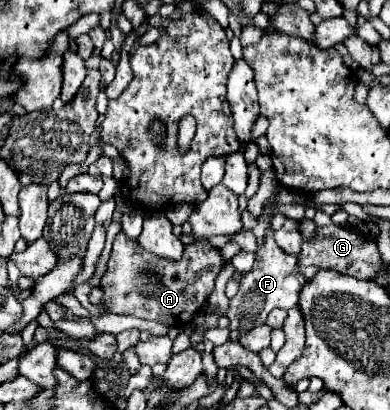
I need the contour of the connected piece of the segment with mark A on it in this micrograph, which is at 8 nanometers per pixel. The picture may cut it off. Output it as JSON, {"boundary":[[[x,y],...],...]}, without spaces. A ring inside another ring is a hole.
{"boundary":[[[120,232],[114,240],[108,268],[100,280],[104,290],[102,302],[114,314],[132,314],[144,320],[158,320],[166,326],[188,324],[206,304],[224,264],[226,260],[220,250],[208,240],[192,242],[184,248],[180,260],[168,260],[144,252],[138,242],[128,240],[126,234]]]}

